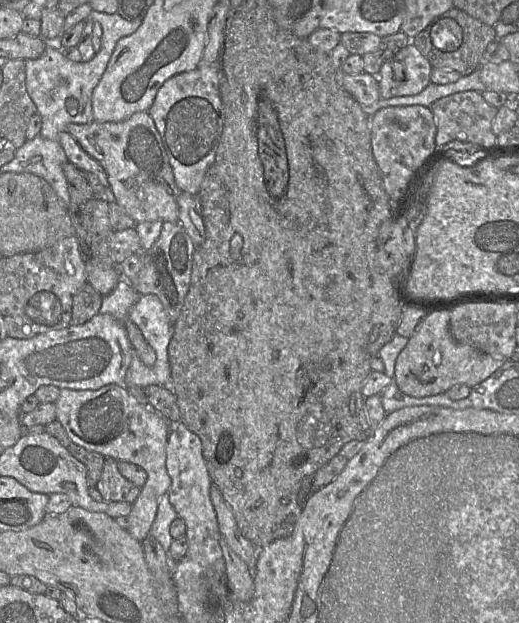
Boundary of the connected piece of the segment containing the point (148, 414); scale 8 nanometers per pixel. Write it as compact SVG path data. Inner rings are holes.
M107 384L97 390L62 388L55 404L56 419L75 444L105 458L136 464L146 471L147 481L140 488L140 494L127 516L127 531L134 539L142 542L150 535L159 498L171 487L166 468L169 421L149 406L140 404L124 384Z

